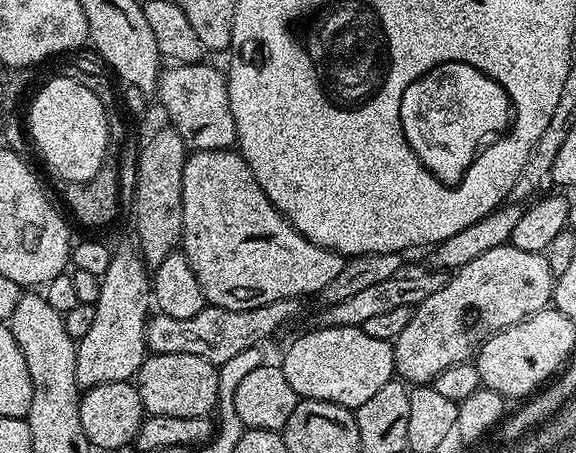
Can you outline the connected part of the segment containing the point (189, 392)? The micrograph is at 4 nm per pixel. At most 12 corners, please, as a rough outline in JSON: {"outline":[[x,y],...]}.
{"outline":[[150,354],[136,387],[151,416],[210,416],[218,370],[196,354]]}

